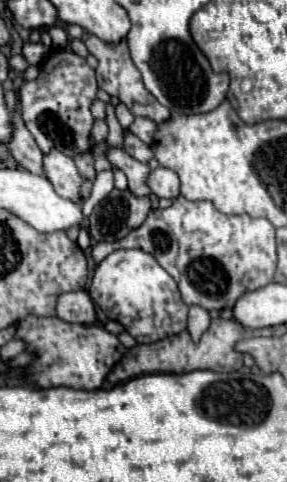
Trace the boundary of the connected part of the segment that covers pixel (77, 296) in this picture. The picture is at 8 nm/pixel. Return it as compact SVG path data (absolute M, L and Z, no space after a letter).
M86 290L66 292L58 298L56 316L64 322L78 322L78 324L92 324L96 320L94 304Z

